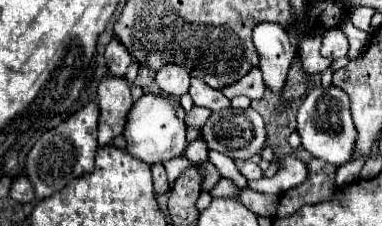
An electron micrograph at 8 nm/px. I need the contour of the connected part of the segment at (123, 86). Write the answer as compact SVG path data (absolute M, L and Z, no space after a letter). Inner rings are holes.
M106 76L98 86L98 106L100 106L100 122L98 122L98 142L100 146L112 144L116 136L122 134L126 124L126 114L132 106L130 84L124 78Z

